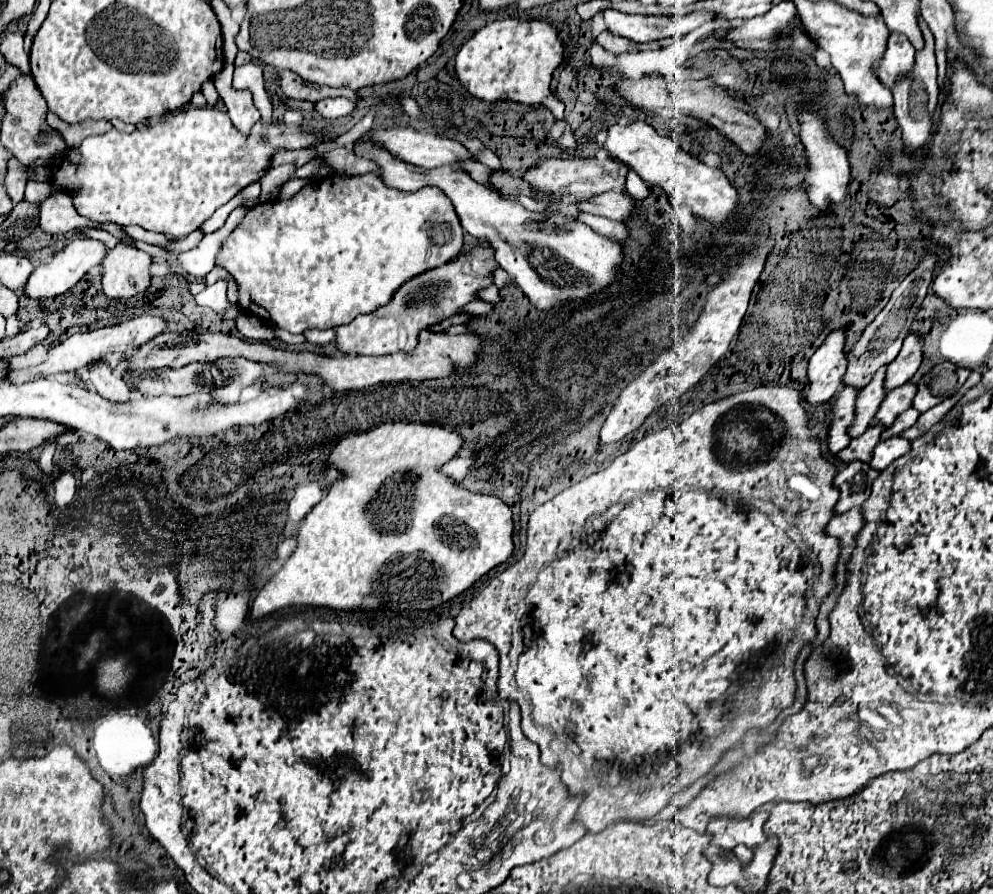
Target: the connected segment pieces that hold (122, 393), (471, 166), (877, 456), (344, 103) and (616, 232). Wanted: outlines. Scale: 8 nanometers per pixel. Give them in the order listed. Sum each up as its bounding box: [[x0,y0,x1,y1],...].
[[89,361,131,403],[460,160,498,191],[873,437,911,471],[315,97,355,119],[581,213,629,243]]

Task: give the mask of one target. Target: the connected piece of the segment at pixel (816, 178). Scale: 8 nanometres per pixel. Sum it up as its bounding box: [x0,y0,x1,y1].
[799,111,851,211]

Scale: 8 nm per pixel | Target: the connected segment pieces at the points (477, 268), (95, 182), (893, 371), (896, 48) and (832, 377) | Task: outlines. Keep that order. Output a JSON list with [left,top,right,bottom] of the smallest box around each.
[[335,241,497,355],[51,107,319,239],[885,333,925,389],[877,33,915,87],[805,327,847,405]]

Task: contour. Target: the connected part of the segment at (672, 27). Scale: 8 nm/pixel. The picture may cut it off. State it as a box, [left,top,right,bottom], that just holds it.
[603,9,703,43]

